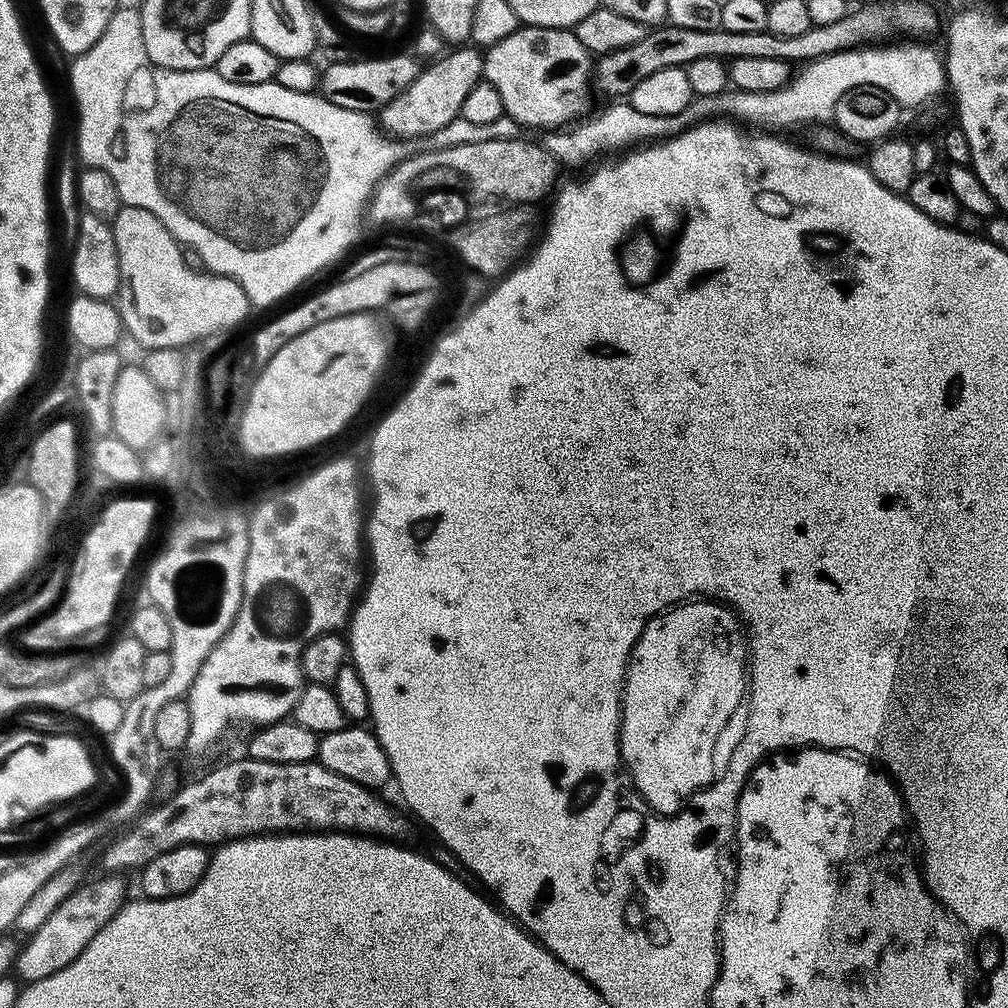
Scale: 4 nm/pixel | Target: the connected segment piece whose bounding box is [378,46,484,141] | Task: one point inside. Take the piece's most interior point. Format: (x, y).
(434, 98)

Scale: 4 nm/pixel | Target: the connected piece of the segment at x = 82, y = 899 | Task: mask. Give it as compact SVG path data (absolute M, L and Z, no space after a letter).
M104 874L101 877L101 880L92 880L89 884L81 883L76 887L56 907L54 914L50 914L50 918L46 918L46 922L42 922L42 926L38 926L38 930L31 932L25 939L28 941L24 948L22 944L17 951L14 965L15 975L24 984L26 982L25 985L47 982L50 974L70 966L70 962L74 962L74 958L78 958L78 954L86 950L94 934L98 934L98 930L102 930L102 926L106 926L106 922L110 922L110 918L114 918L114 914L118 914L124 907L129 895L128 888L124 885L125 877L120 874Z

